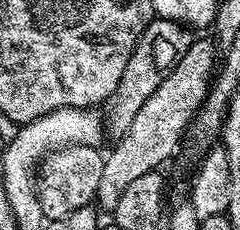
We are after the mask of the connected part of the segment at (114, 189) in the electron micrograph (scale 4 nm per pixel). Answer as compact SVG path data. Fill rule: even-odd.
M208 36L197 37L190 48L186 48L186 56L182 56L182 60L174 64L170 76L166 76L166 80L162 80L162 84L158 84L157 90L150 96L150 100L142 104L138 116L134 116L134 124L126 128L126 132L115 143L116 147L107 151L94 199L101 211L104 209L104 212L111 212L118 204L122 192L126 192L126 187L138 180L138 176L146 176L146 172L151 170L160 170L163 162L168 162L175 156L180 141L189 133L192 120L200 111L218 70L218 54L216 58L212 51L213 39L204 37Z

